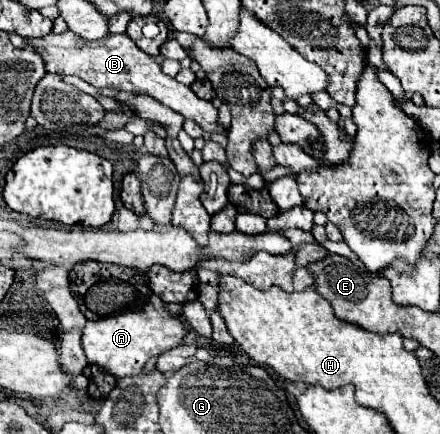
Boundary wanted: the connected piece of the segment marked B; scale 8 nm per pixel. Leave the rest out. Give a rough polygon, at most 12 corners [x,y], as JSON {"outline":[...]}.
{"outline":[[127,34],[29,38],[47,72],[149,94],[225,134],[219,110],[163,74]]}

